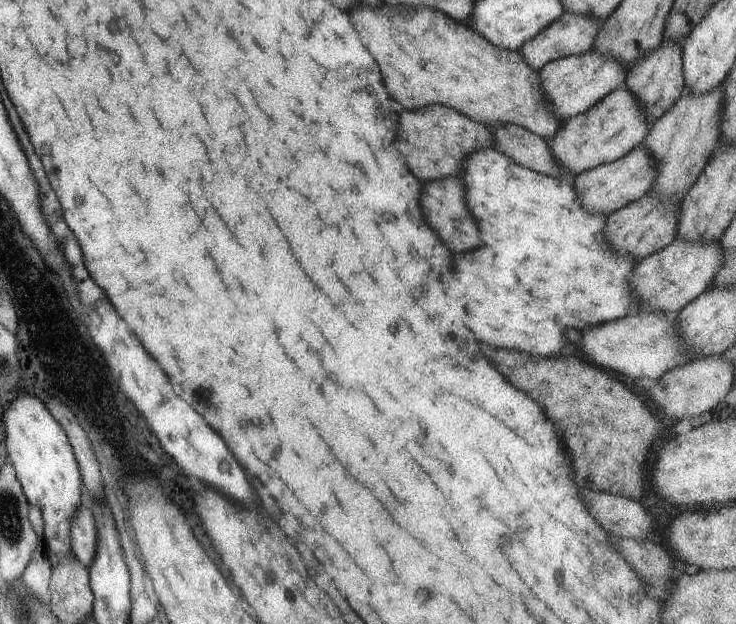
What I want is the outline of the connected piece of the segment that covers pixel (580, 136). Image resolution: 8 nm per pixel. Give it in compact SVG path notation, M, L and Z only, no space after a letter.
M622 86L603 96L601 101L581 114L565 119L546 142L557 164L561 164L573 177L592 170L599 164L614 162L629 150L641 146L651 125L651 122L645 122L643 106L635 98L635 94Z

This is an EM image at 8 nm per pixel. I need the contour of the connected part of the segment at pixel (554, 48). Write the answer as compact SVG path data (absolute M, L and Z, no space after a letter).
M564 11L556 20L539 30L531 40L527 40L518 52L523 56L523 60L529 64L529 68L539 71L547 62L551 62L555 58L588 52L593 40L595 40L595 34L599 32L600 23L593 16L581 16L581 14Z

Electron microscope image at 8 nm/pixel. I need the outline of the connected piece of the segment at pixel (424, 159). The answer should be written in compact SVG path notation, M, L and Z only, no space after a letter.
M425 106L427 110L405 110L399 114L399 126L397 126L397 138L393 140L393 148L403 156L405 164L409 166L411 174L419 180L435 182L443 180L447 176L463 176L463 160L477 152L493 147L493 134L485 130L481 124L467 120L465 116L445 108L445 106Z

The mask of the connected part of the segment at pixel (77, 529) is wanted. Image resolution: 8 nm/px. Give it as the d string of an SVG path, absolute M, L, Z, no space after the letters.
M84 503L75 510L77 516L71 520L71 530L69 530L69 542L73 555L83 566L89 570L89 564L93 560L95 548L97 548L97 526L93 512Z

